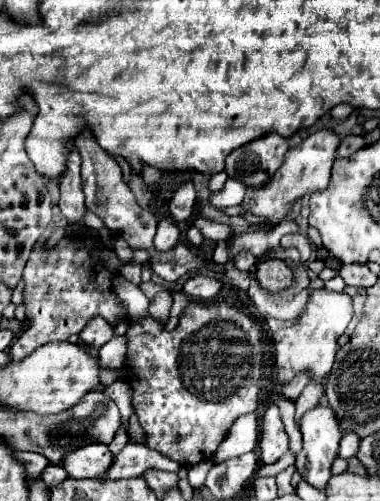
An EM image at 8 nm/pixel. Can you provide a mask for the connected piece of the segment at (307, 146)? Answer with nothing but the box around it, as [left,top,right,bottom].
[225,130,339,226]

